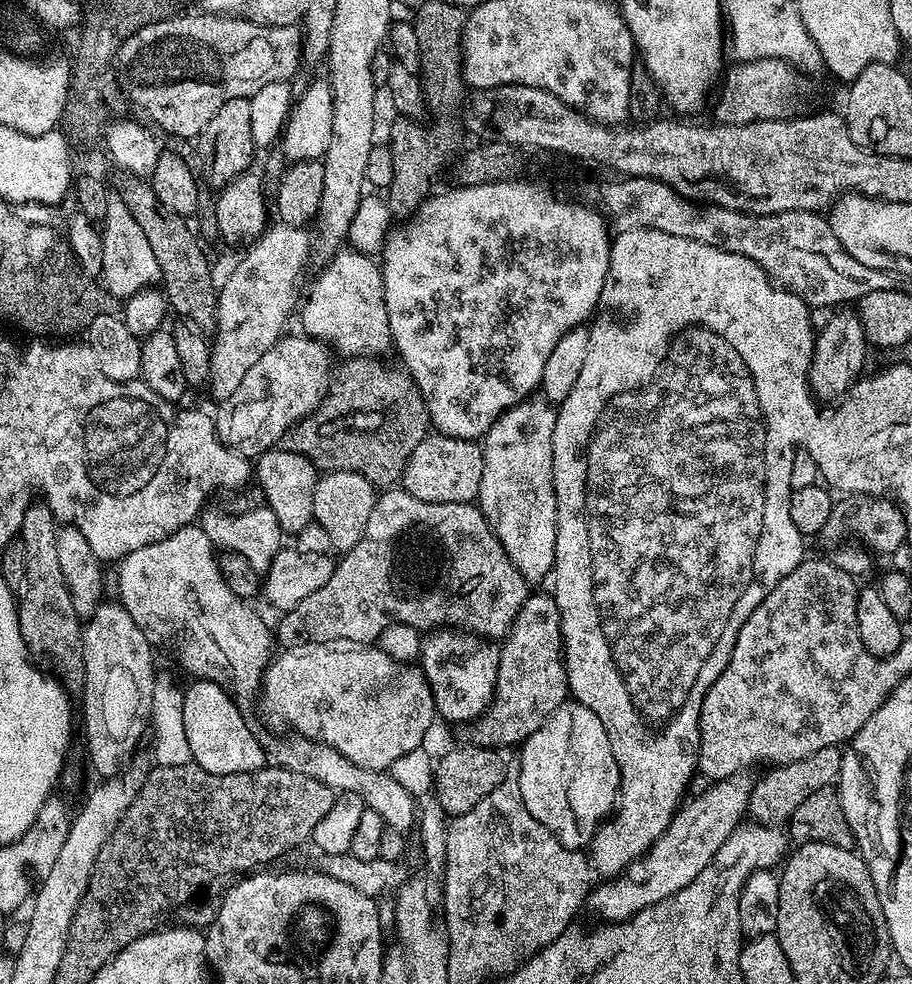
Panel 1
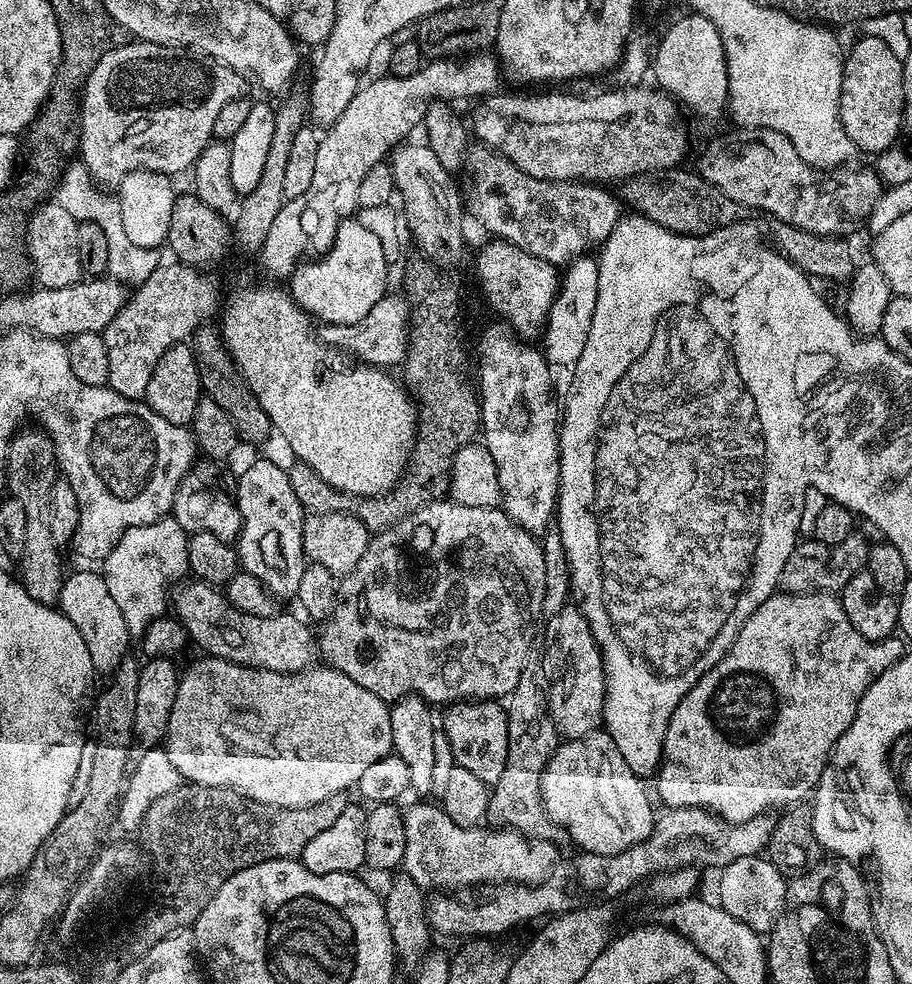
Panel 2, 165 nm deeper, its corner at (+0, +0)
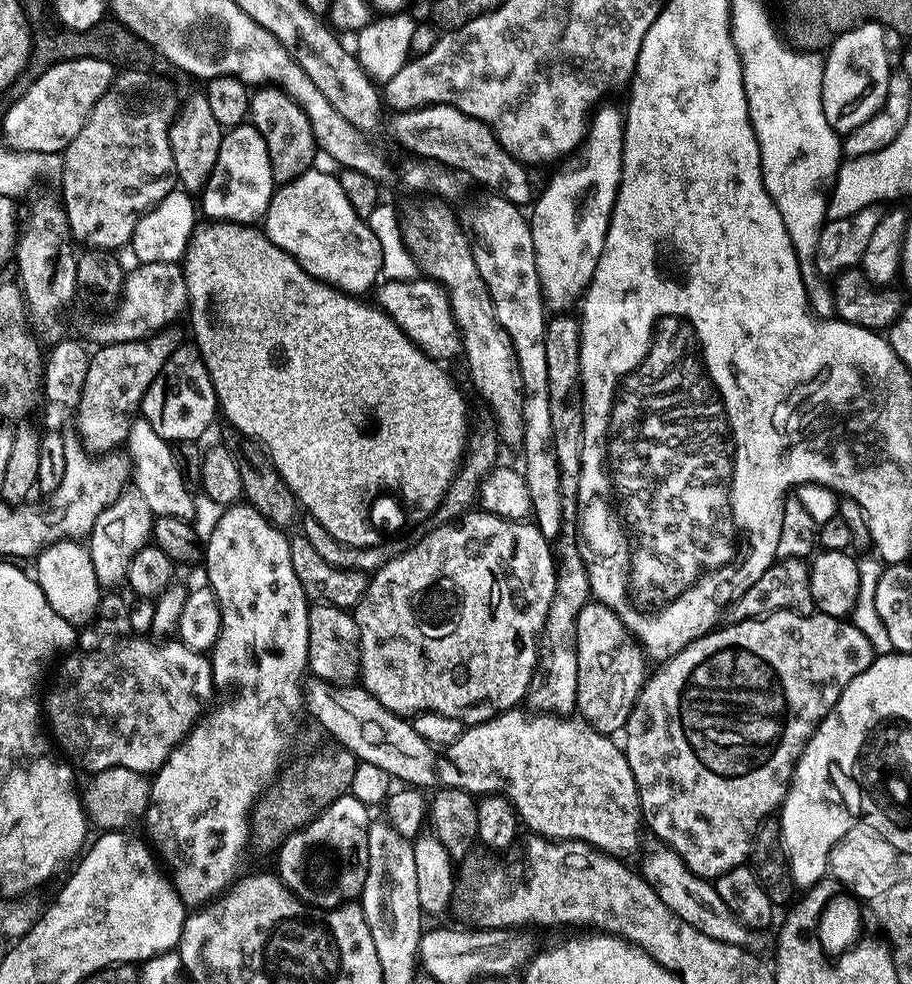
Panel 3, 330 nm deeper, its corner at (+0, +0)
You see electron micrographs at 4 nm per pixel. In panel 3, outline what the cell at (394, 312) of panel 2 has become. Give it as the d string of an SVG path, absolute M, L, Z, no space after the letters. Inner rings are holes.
M392 280L389 284L381 283L379 307L398 325L431 360L445 362L462 348L462 336L452 316L452 307L448 305L448 295L435 280Z

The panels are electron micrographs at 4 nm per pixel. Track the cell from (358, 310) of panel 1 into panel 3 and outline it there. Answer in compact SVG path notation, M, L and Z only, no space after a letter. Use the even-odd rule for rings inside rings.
M311 170L291 183L277 187L268 207L268 214L262 221L262 230L270 238L270 242L274 242L274 246L286 250L286 254L293 256L302 266L302 270L345 294L368 292L372 287L373 291L381 279L380 267L385 267L386 264L382 246L378 238L374 238L367 219L355 213L349 199L343 193L339 179L333 174L331 176L328 172Z

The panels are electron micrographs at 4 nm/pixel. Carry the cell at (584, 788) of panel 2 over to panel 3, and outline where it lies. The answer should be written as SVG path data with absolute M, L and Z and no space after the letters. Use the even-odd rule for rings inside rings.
M660 847L662 848L654 849L645 858L644 868L642 867L644 881L654 889L658 898L662 898L665 906L675 916L682 918L682 922L694 926L694 930L698 930L723 944L743 945L744 939L750 936L749 929L740 923L740 919L729 910L726 902L722 902L715 883L703 876L695 876L686 866L686 862L682 862L680 855L672 851L670 847Z

